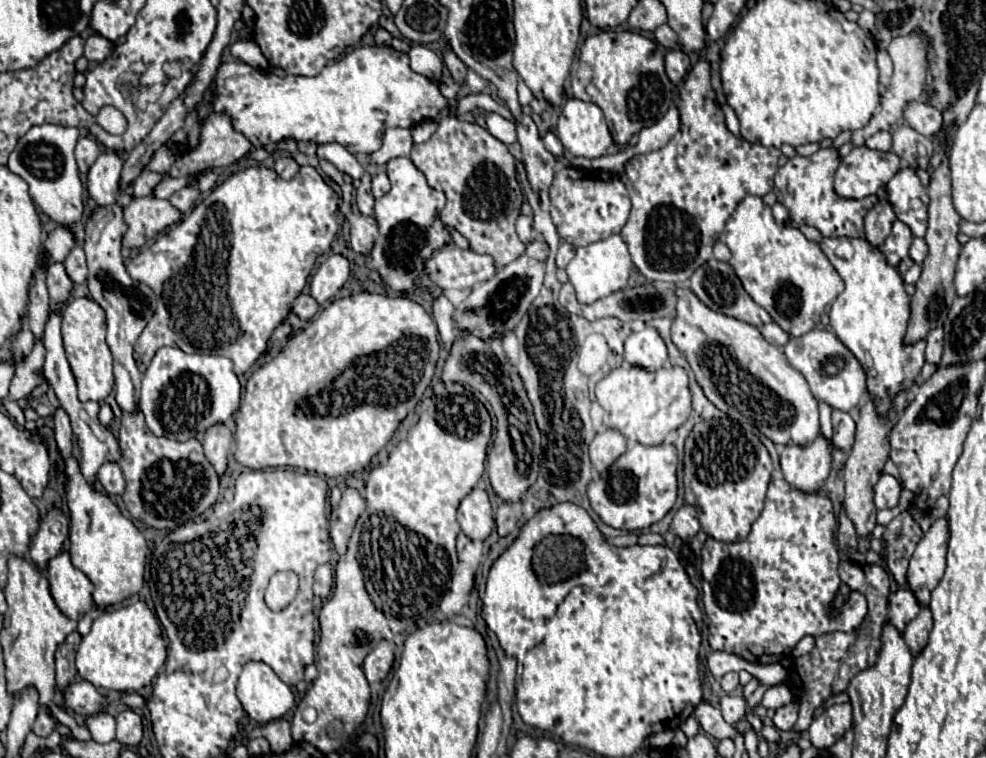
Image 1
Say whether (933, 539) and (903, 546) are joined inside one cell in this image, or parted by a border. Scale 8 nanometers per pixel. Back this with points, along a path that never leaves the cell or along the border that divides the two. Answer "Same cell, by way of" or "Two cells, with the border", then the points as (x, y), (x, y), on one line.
Two cells, with the border (907, 586), (907, 571), (910, 558), (914, 555), (918, 542), (920, 542), (925, 534)

